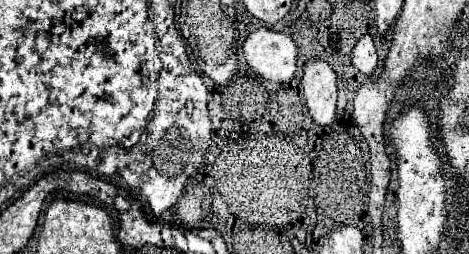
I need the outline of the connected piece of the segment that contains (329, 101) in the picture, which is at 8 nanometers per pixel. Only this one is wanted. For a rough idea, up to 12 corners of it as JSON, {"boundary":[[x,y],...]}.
{"boundary":[[308,60],[302,92],[312,120],[330,128],[336,116],[336,72]]}

